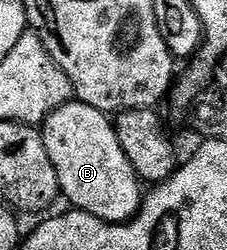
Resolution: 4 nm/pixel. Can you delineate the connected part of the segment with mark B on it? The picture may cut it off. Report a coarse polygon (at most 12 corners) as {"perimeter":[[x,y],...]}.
{"perimeter":[[74,99],[40,130],[60,196],[109,225],[143,182],[114,122]]}

